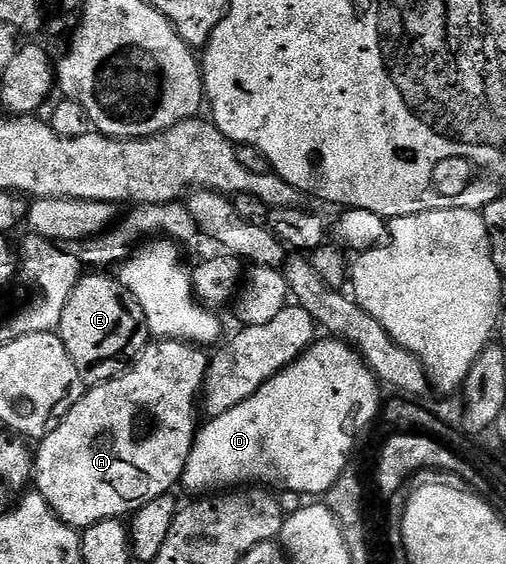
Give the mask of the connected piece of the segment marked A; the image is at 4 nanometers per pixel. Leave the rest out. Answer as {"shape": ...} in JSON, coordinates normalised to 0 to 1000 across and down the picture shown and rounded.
{"shape":[[[304,601],[287,612],[283,622],[273,624],[267,637],[249,651],[247,658],[221,674],[209,674],[204,681],[178,686],[162,702],[156,715],[144,718],[126,738],[119,739],[117,750],[99,773],[79,782],[75,798],[69,801],[69,865],[115,918],[126,929],[138,929],[142,936],[166,940],[178,936],[198,922],[227,922],[253,917],[257,911],[283,899],[291,890],[324,879],[352,863],[362,833],[370,826],[370,812],[381,796],[381,775],[393,764],[389,752],[389,723],[393,730],[393,704],[401,695],[405,679],[405,660],[413,654],[415,633],[405,631],[407,619],[385,610],[368,610],[362,603],[320,603]]]}

